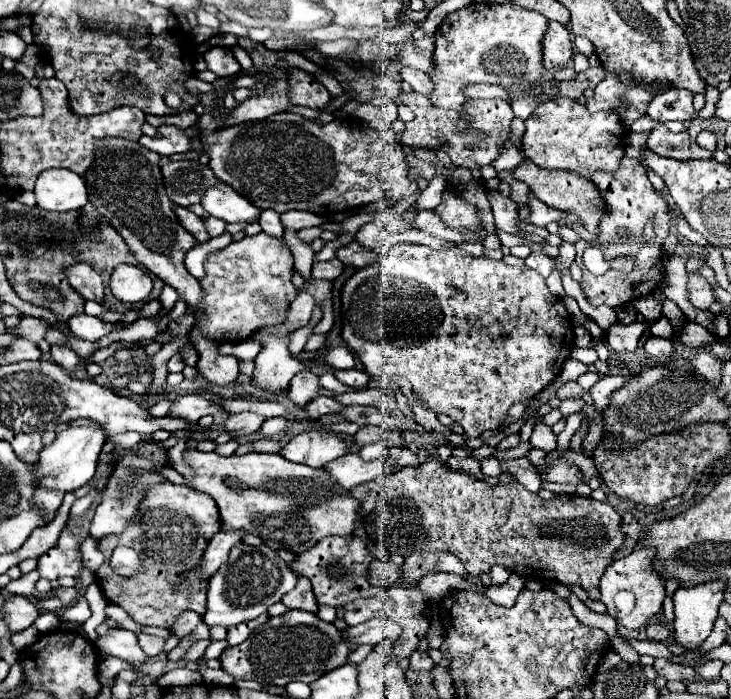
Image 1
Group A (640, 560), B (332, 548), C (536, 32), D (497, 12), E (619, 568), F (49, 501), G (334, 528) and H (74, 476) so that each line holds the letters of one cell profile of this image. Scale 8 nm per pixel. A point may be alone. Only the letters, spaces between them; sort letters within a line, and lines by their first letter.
A E
B
C D
F
G
H

